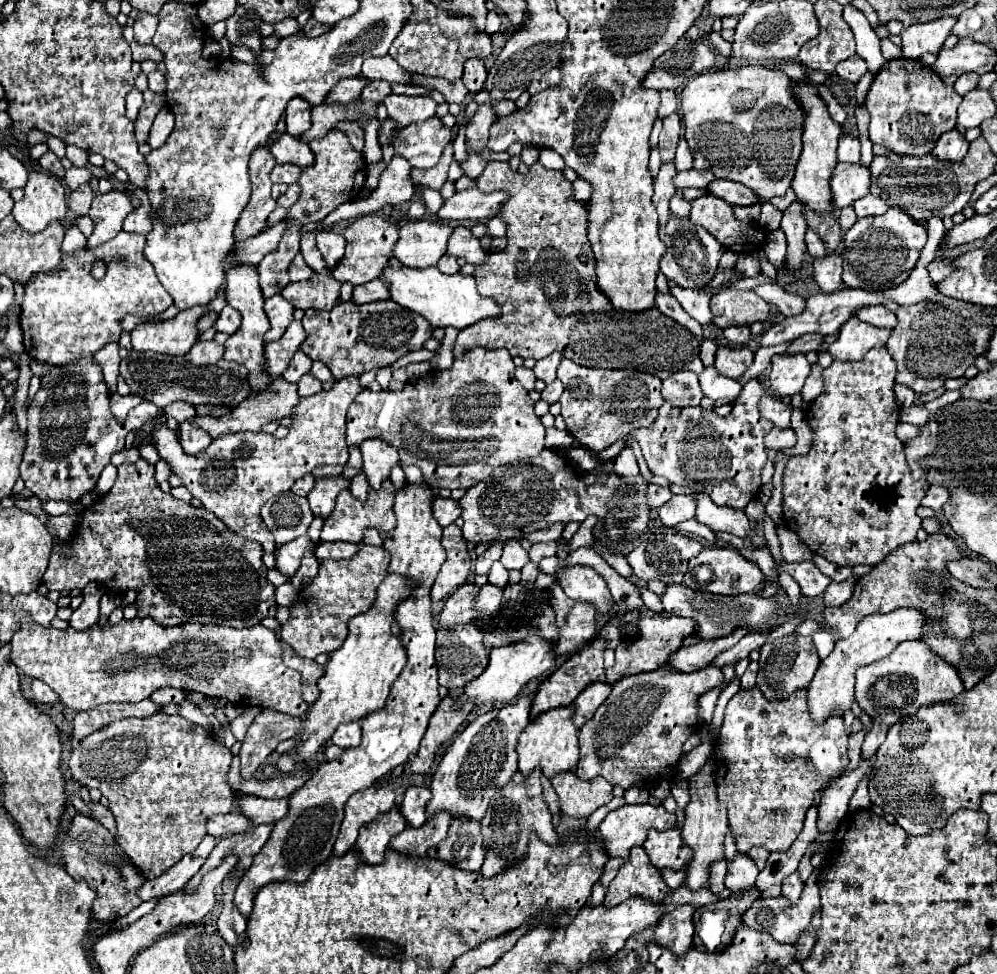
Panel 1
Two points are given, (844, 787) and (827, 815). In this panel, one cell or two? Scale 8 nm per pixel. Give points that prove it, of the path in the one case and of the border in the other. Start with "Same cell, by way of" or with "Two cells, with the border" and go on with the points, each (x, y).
Same cell, by way of (835, 801)

